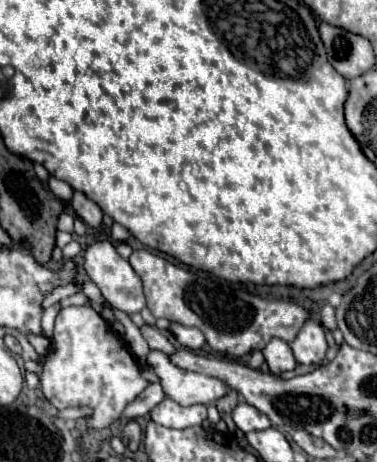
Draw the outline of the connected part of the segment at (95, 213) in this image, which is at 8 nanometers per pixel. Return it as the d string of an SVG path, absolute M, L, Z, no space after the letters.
M74 191L70 205L74 207L76 215L78 215L86 225L100 227L100 223L102 223L102 209L100 209L94 201L90 201L84 193Z

